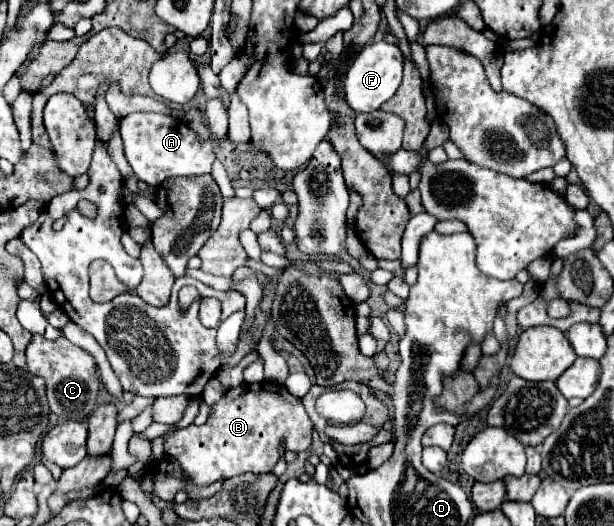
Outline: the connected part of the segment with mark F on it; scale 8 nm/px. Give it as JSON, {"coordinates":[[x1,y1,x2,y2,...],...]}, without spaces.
{"coordinates":[[373,42,363,48,361,54,355,56,353,64,347,68,347,76,343,82,345,100,351,106,351,110,359,114,367,114,373,110,379,110,383,102,387,102,401,84,403,74,404,56,395,44,389,42]]}

